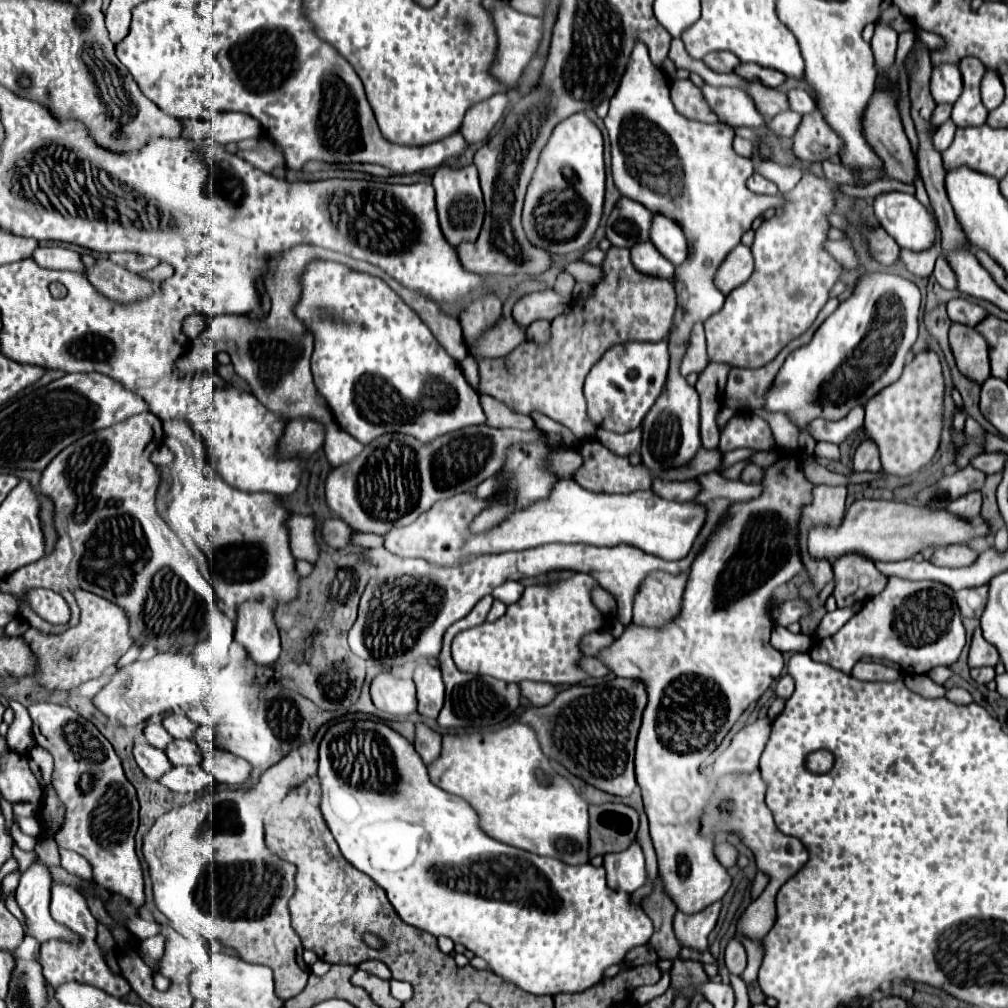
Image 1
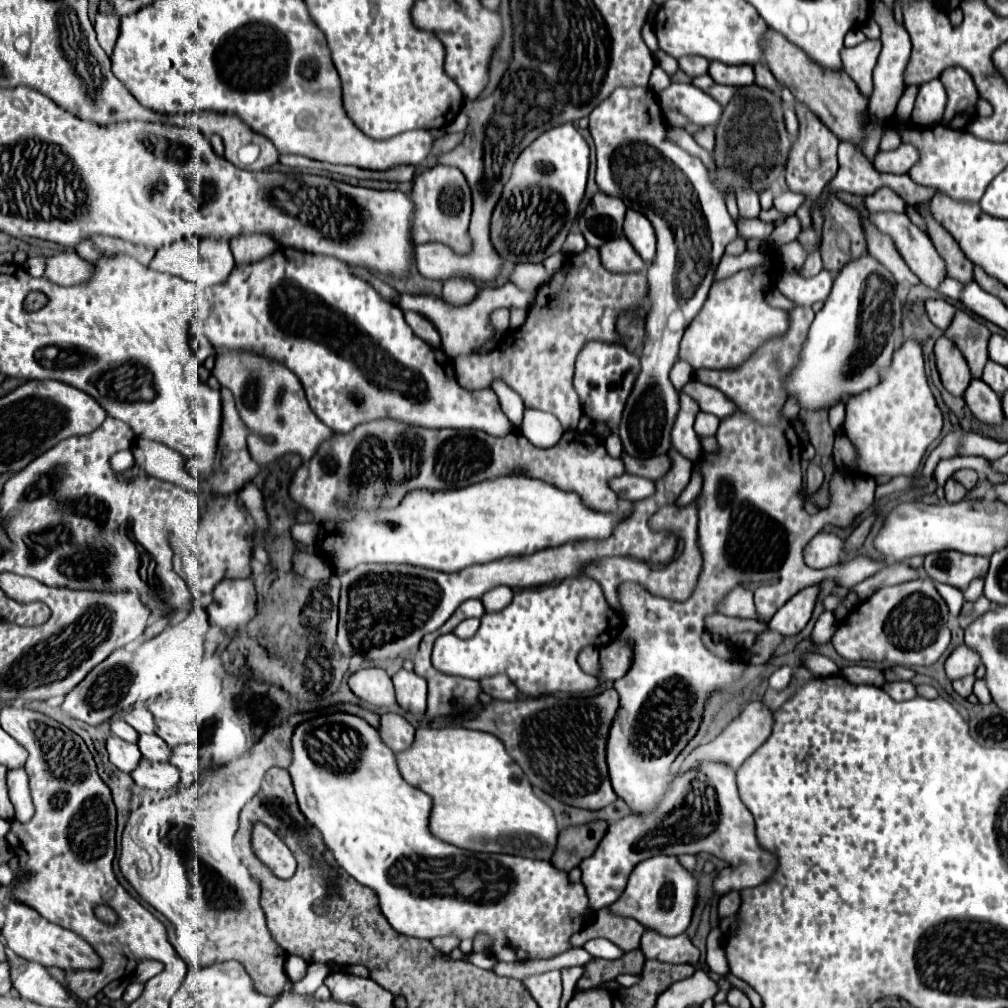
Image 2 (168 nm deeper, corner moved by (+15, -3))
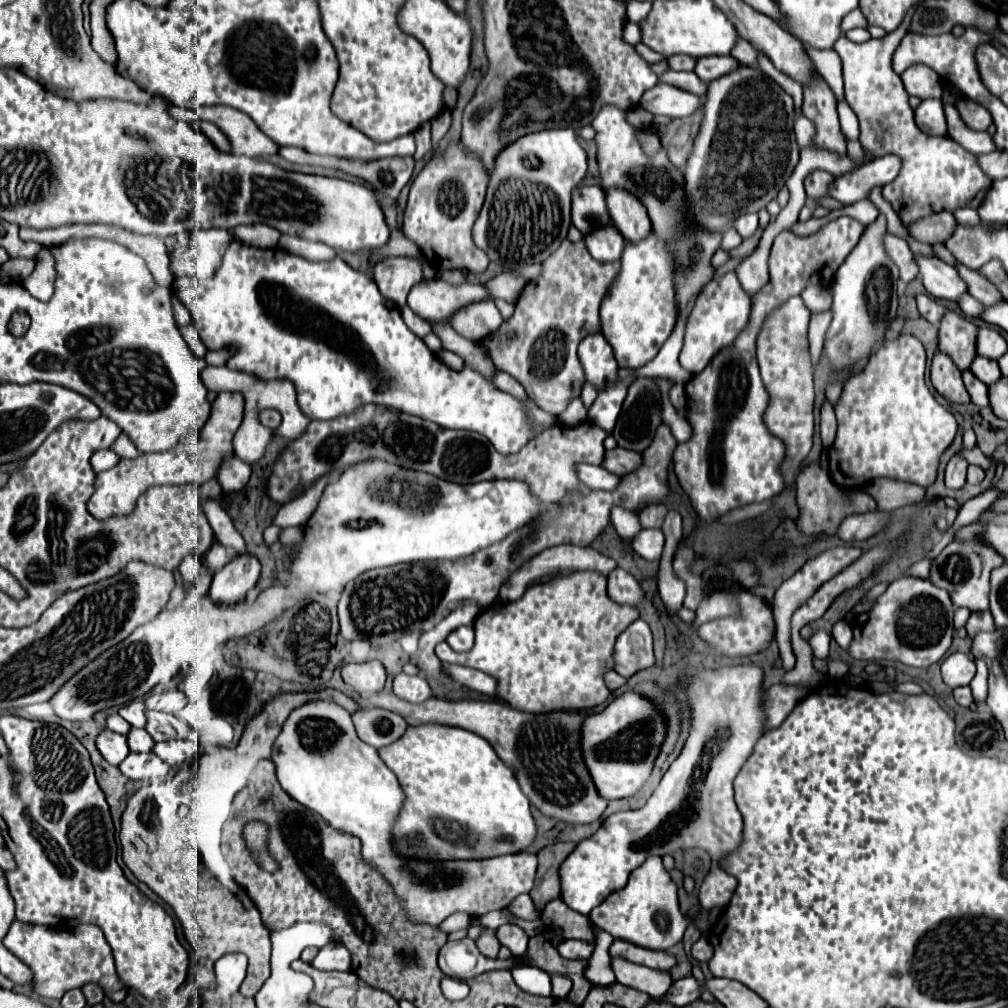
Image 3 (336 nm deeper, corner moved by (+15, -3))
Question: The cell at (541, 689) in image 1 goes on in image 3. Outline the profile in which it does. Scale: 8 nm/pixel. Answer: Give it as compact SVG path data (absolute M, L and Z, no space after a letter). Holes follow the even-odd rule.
M442 662L442 672L448 678L452 678L454 682L458 682L460 686L466 686L474 692L488 694L488 696L496 694L496 680L480 670L472 670L468 666L460 666L460 664L444 664Z

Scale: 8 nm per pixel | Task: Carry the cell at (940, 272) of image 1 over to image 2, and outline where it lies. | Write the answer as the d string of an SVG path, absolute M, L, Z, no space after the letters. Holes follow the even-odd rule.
M946 277L938 287L938 292L940 292L940 290L942 290L942 294L944 296L952 300L959 301L962 284L952 278ZM944 290L946 290L946 292L944 292Z

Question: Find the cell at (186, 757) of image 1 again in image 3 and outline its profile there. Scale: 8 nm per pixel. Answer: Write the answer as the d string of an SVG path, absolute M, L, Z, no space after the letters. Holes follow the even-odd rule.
M130 728L128 732L128 746L132 752L152 752L154 740L146 730L138 730L138 728Z

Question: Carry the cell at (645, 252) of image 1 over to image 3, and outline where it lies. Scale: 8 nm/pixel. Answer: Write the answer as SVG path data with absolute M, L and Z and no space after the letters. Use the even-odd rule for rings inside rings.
M614 226L600 228L600 232L592 232L592 236L584 236L584 242L588 244L588 252L592 252L592 258L600 262L620 260L622 250L626 246L626 240Z

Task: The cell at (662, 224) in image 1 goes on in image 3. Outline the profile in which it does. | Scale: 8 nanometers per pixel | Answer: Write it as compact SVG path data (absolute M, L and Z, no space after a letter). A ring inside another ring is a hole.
M612 188L612 192L604 192L608 196L608 212L612 212L612 224L620 230L626 240L642 240L652 224L648 220L648 212L644 212L644 204L632 196L632 192L620 192L620 188Z

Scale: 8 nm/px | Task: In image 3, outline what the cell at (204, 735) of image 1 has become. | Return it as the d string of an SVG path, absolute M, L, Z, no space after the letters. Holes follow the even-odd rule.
M146 710L146 730L154 738L154 742L164 742L172 738L188 738L190 728L178 722L176 716L166 714L166 712L156 712L156 710Z

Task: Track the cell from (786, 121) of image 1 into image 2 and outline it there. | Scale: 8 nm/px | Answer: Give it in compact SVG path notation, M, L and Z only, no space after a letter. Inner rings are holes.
M786 108L784 110L784 124L788 128L788 134L790 134L790 140L796 138L796 132L798 132L798 120L796 120L796 114L792 108Z

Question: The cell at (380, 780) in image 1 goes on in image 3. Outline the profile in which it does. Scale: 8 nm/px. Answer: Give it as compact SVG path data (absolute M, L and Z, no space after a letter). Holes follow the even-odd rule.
M310 700L290 712L280 736L276 738L276 744L272 746L272 762L276 766L276 778L280 786L296 802L320 814L332 828L354 834L362 840L362 856L394 886L394 892L402 898L402 906L414 922L426 922L436 926L456 910L468 912L470 916L478 918L496 908L508 908L508 904L516 896L530 892L534 886L536 874L534 854L508 854L488 860L456 860L456 862L420 862L398 858L390 846L390 834L398 810L402 808L404 792L396 776L378 758L376 748L364 744L358 738L350 712L346 712L332 700Z

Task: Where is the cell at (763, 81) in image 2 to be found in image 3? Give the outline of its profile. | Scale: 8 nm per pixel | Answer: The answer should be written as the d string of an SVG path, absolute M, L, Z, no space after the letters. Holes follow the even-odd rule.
M744 38L736 40L736 48L732 48L730 54L732 54L740 64L744 64L744 66L756 64L756 50L754 50L752 44L748 44L748 40L744 40Z

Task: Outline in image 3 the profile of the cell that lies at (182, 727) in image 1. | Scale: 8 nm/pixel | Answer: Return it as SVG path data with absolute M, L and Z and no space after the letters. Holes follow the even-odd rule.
M134 700L130 702L128 706L122 706L118 710L118 714L130 724L130 726L136 726L136 728L144 728L146 726L146 714L144 714L144 702L142 700Z

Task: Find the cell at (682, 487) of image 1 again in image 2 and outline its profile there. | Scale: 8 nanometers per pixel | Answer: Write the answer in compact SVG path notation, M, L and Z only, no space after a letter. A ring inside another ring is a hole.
M624 474L624 476L616 478L616 480L612 480L612 490L620 496L620 500L638 502L638 500L644 500L644 498L652 496L656 492L656 486L648 478Z

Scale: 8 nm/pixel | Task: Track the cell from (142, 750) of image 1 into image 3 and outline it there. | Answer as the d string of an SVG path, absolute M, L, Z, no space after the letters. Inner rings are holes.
M102 730L96 738L96 748L100 750L100 754L104 756L106 762L110 762L112 766L118 766L128 754L128 744L126 744L126 736L122 734L114 734L112 730Z

